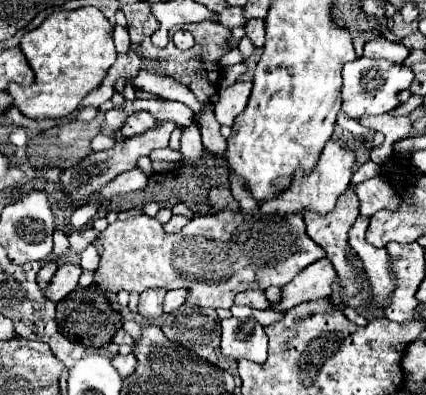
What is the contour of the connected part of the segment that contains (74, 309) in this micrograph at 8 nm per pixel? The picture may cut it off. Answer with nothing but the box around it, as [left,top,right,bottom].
[57,287,121,347]

